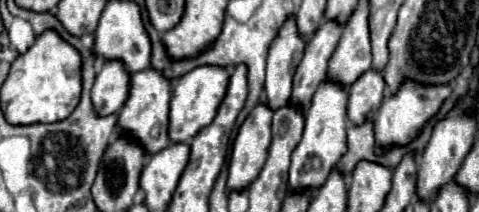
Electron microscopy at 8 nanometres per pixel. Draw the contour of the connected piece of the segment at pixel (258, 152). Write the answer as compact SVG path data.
M262 102L240 126L240 138L236 136L232 146L232 158L228 168L228 192L244 190L256 180L264 160L268 158L268 148L272 144L272 110Z

